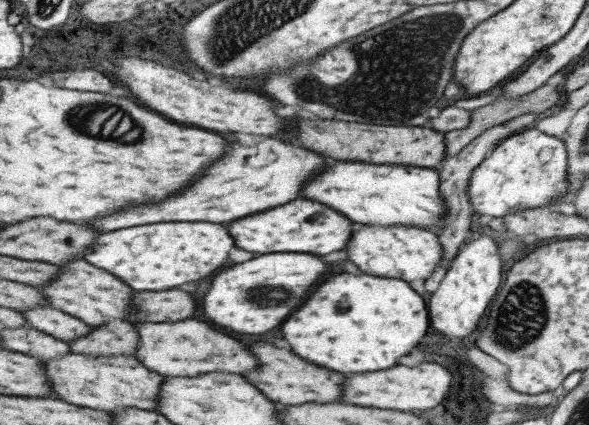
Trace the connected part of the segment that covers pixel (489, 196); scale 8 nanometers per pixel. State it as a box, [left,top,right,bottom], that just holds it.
[468,128,566,218]

